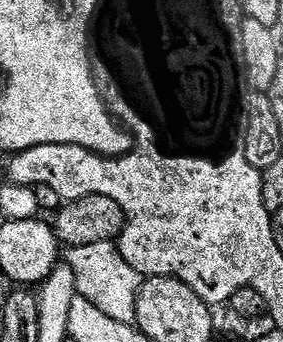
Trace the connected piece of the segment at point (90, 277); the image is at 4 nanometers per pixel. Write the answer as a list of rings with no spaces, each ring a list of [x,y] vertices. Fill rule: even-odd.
[[[116,242],[79,245],[68,248],[67,262],[75,273],[75,285],[80,298],[91,301],[95,309],[103,309],[115,321],[133,323],[137,318],[137,294],[141,292],[143,277],[121,255]]]

